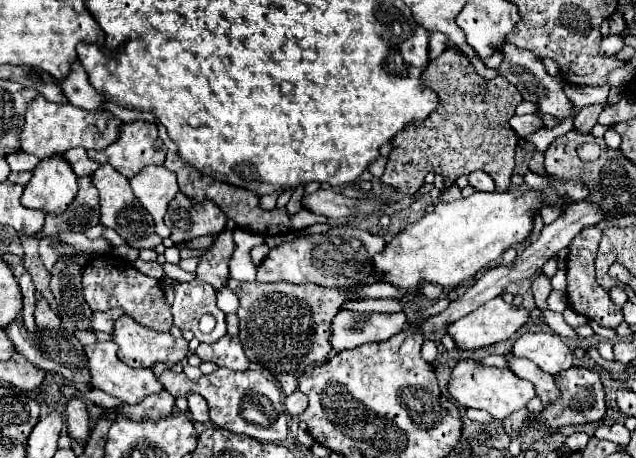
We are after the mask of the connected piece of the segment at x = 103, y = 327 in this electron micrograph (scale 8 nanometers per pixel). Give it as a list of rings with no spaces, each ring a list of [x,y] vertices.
[[[113,308],[113,310],[107,310],[107,312],[97,312],[93,314],[93,320],[91,320],[91,326],[95,332],[107,332],[107,334],[113,334],[115,330],[115,320],[123,316],[123,310],[119,308]]]

